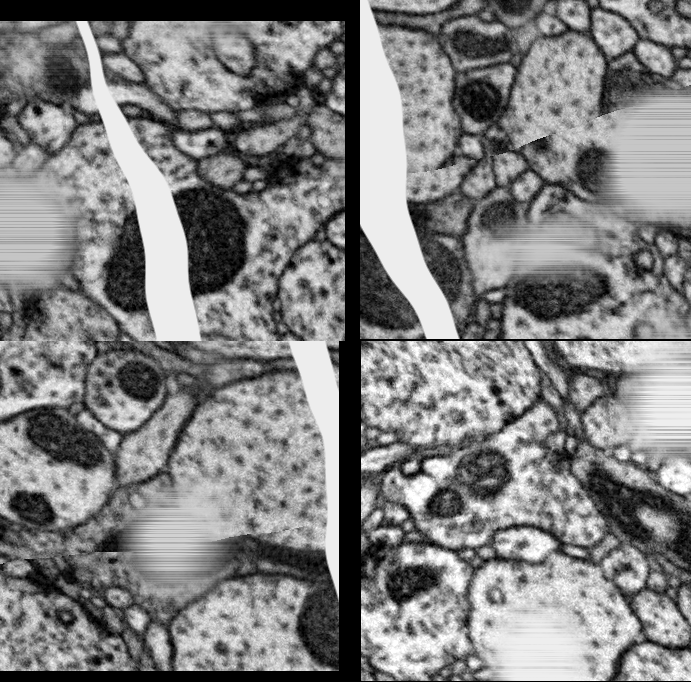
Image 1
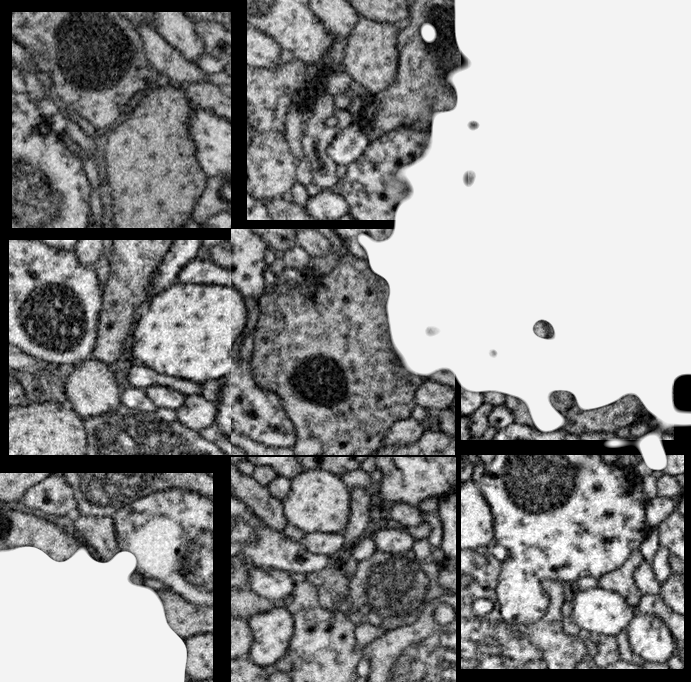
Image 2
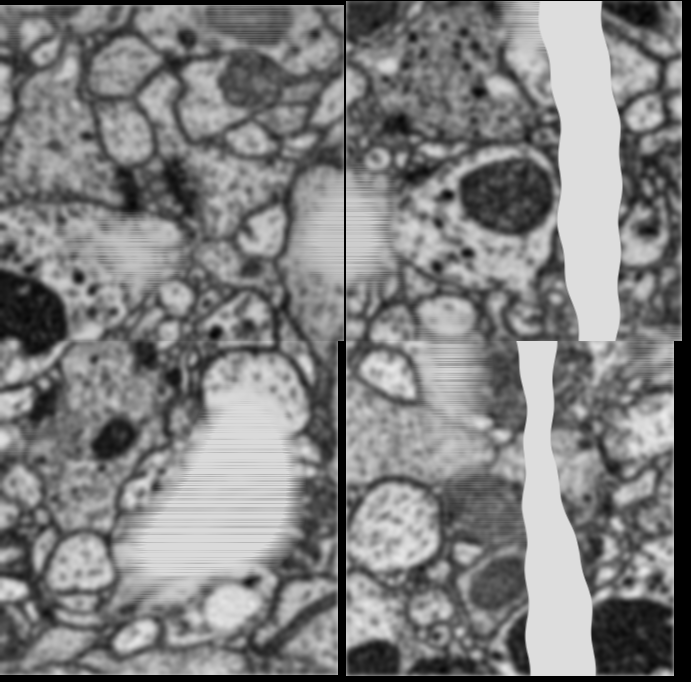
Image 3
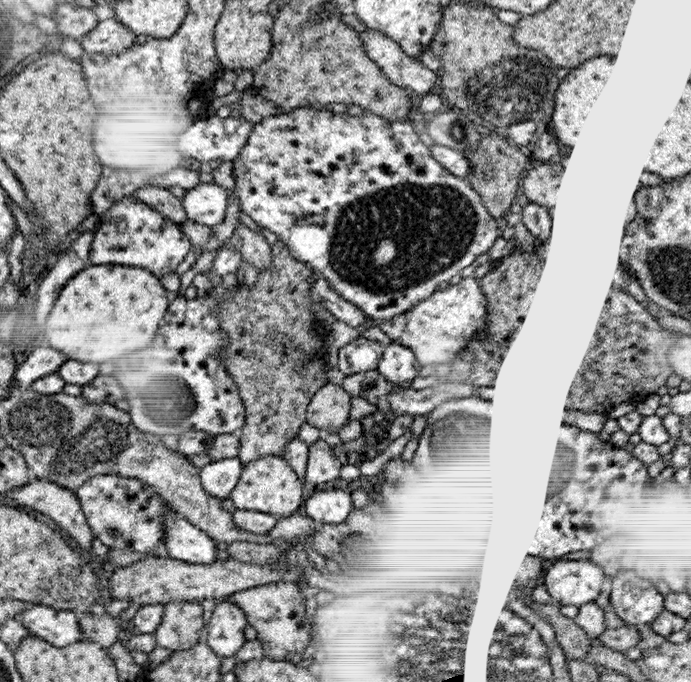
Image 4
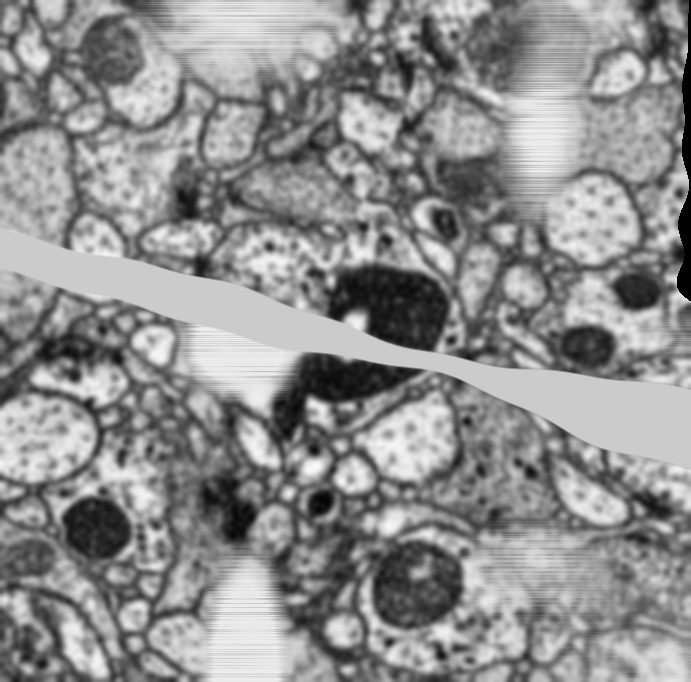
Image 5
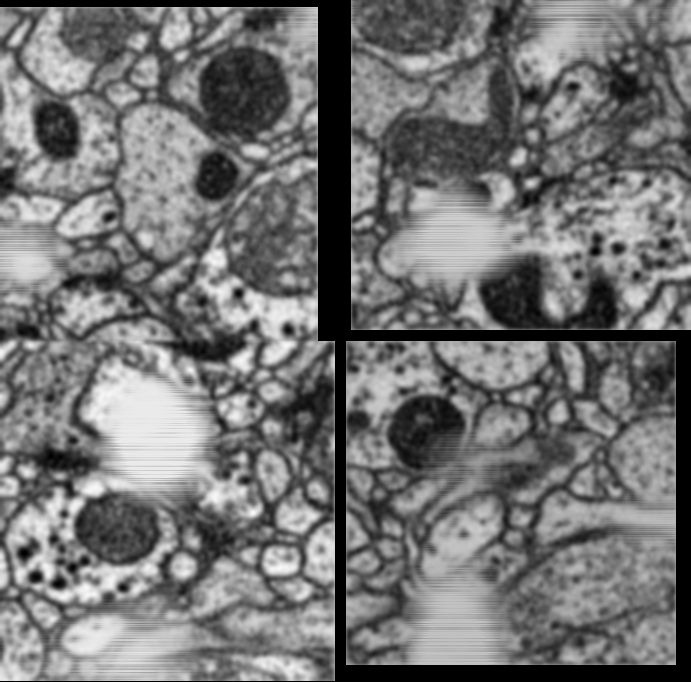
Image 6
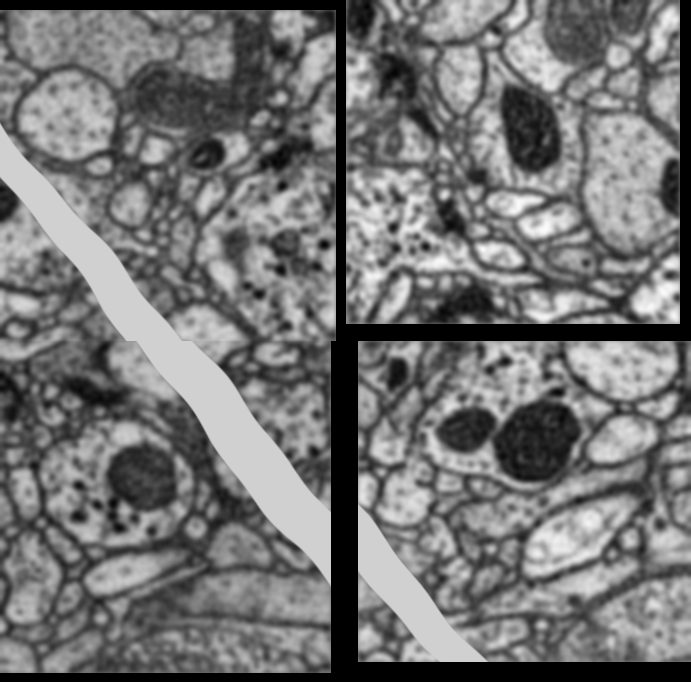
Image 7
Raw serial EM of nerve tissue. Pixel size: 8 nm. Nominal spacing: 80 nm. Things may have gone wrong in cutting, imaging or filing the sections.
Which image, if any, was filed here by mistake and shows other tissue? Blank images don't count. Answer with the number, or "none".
1

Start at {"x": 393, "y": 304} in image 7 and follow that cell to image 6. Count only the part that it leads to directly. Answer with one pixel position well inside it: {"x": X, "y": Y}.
{"x": 284, "y": 342}

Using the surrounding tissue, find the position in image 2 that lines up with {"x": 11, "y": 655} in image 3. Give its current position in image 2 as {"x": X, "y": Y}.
{"x": 376, "y": 604}

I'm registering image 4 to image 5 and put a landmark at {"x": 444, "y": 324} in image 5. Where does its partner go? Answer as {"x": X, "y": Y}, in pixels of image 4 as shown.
{"x": 474, "y": 233}

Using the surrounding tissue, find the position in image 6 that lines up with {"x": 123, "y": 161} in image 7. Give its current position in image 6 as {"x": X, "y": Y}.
{"x": 387, "y": 216}

